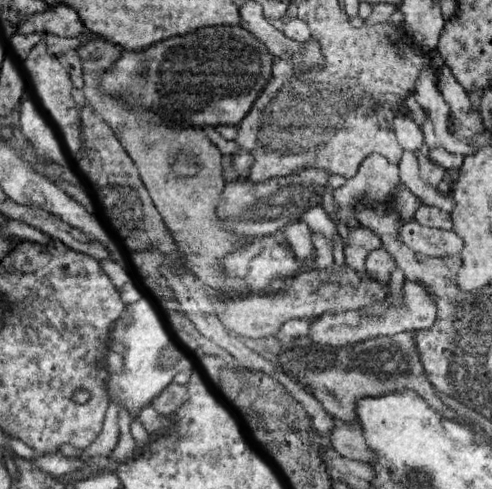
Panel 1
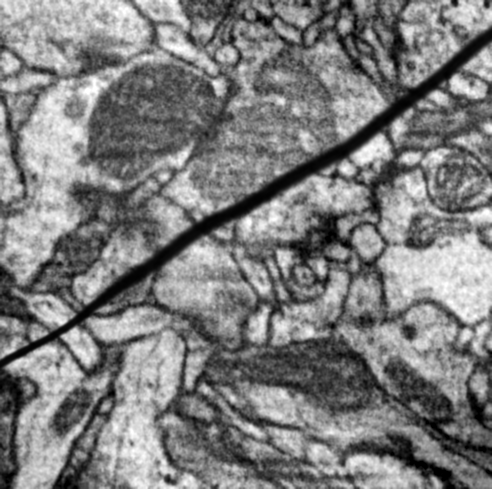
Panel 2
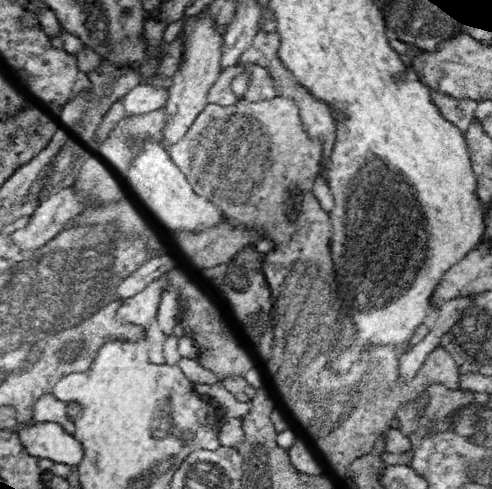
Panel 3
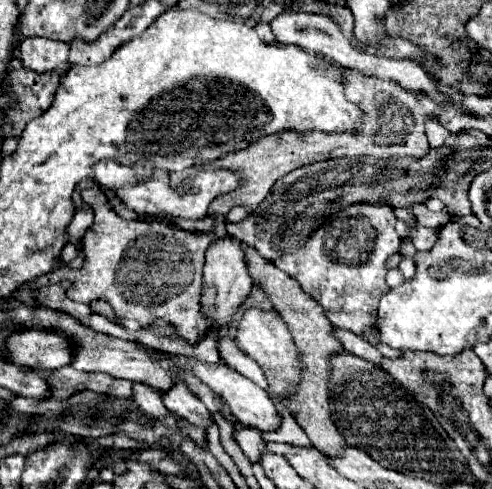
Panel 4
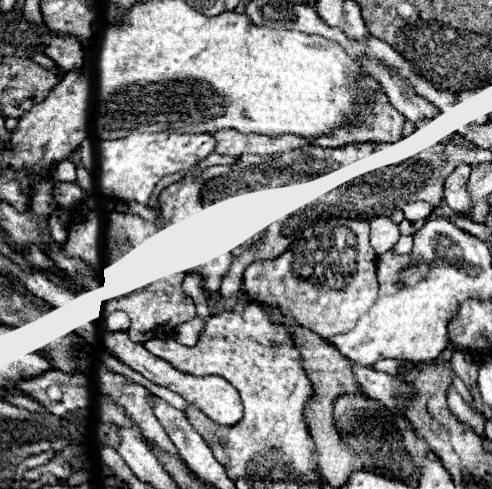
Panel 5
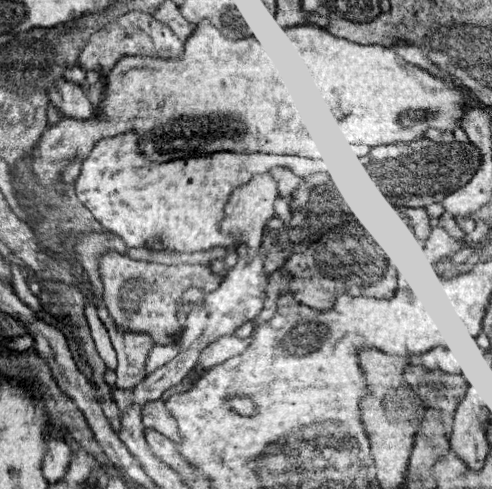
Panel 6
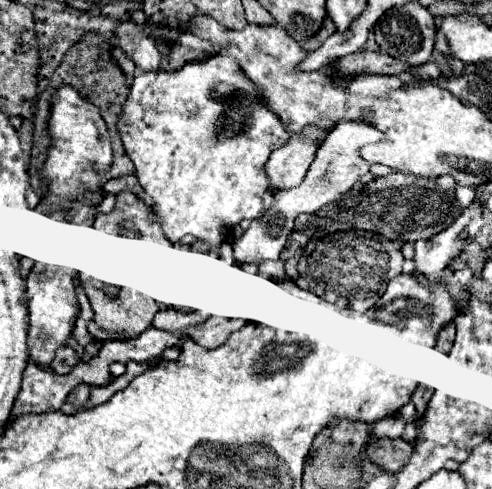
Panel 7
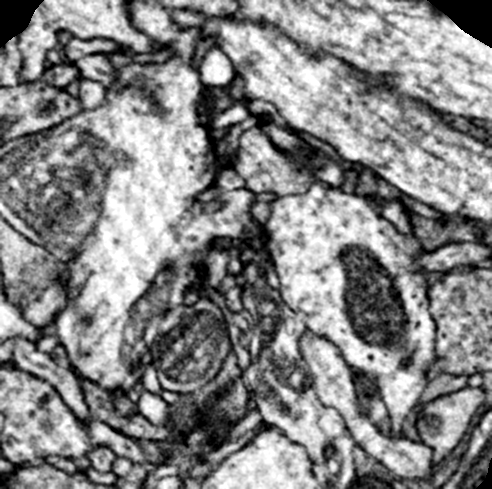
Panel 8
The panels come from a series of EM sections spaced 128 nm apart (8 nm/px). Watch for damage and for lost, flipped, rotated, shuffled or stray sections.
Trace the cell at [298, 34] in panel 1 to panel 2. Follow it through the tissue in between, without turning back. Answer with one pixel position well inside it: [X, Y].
[228, 55]

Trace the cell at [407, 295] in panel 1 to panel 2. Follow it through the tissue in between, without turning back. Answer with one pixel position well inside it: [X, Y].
[298, 322]

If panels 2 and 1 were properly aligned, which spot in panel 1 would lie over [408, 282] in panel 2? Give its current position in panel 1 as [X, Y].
[472, 281]

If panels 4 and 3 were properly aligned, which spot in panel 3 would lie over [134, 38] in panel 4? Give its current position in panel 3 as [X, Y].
[472, 209]

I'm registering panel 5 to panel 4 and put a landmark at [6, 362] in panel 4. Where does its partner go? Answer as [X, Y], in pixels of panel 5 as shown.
[13, 371]

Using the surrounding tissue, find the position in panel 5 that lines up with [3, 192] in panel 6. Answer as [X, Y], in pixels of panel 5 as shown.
[2, 149]

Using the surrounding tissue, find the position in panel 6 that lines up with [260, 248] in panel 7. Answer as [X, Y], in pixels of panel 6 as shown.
[256, 273]

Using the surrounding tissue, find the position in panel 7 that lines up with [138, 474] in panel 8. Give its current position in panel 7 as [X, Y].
[487, 250]

